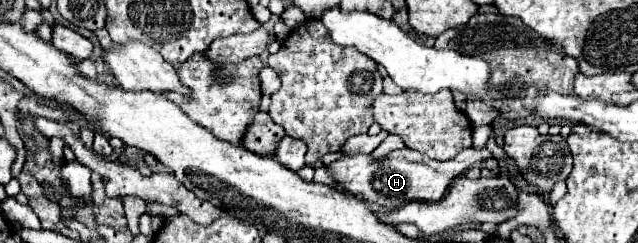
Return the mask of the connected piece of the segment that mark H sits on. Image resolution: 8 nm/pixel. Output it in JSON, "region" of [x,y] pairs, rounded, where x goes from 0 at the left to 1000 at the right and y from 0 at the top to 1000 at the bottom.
{"region":[[[632,609],[632,617],[613,626],[600,658],[588,658],[582,642],[538,642],[528,667],[522,667],[513,700],[538,782],[566,807],[578,840],[591,840],[597,856],[616,864],[650,823],[669,823],[669,831],[691,823],[704,757],[710,749],[710,733],[741,691],[748,667],[757,667],[766,650],[776,650],[776,642],[763,609],[754,609],[754,617],[729,609],[713,650],[688,667],[688,658],[676,658],[669,634]]]}

